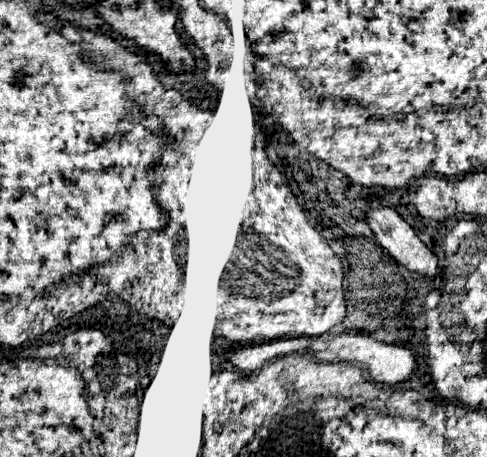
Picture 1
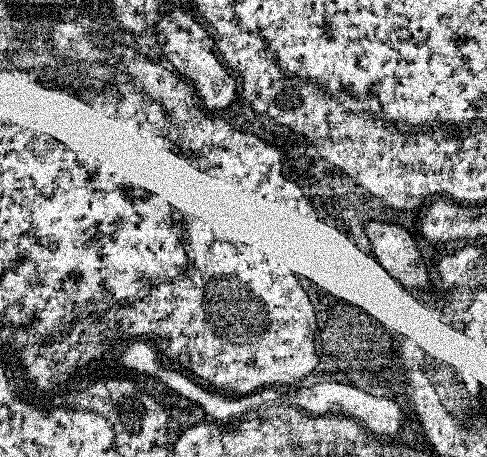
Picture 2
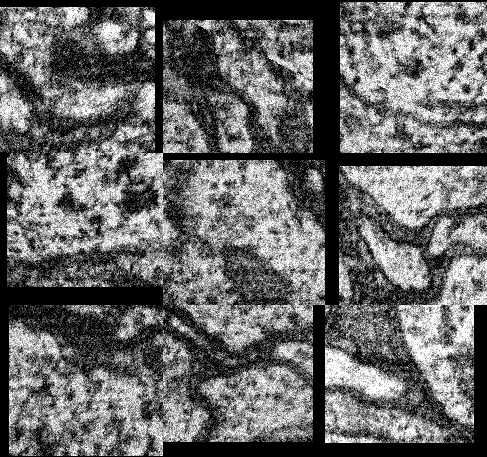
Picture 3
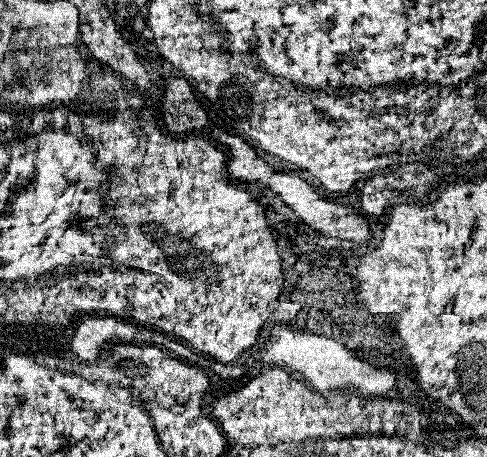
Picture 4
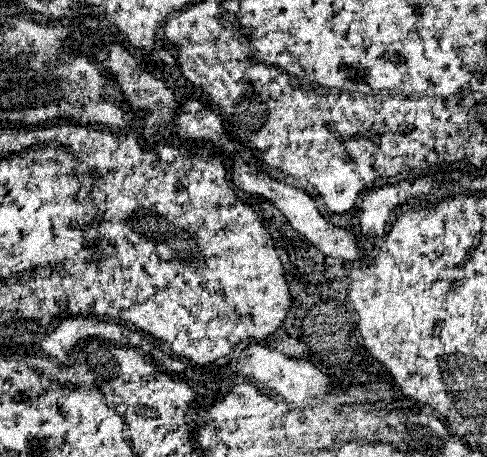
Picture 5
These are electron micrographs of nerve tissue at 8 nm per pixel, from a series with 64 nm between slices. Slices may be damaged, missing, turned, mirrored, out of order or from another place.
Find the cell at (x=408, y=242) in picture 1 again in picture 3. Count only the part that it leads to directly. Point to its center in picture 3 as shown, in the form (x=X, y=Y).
(x=405, y=266)

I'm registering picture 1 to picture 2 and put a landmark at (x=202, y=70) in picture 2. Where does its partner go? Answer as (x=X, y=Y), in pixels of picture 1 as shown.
(x=165, y=43)

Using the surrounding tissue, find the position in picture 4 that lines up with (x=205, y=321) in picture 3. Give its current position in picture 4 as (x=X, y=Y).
(x=207, y=340)

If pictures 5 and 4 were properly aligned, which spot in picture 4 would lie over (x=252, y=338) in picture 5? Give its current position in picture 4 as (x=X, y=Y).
(x=271, y=320)

